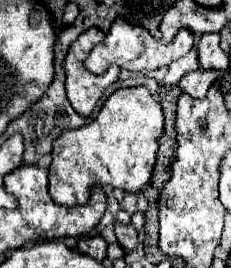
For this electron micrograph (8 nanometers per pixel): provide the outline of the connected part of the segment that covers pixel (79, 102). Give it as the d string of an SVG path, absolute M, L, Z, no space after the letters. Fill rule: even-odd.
M89 28L87 32L83 32L71 46L69 52L63 60L63 70L67 74L65 80L65 90L67 90L67 98L73 106L75 112L79 112L81 116L89 116L97 104L97 100L103 94L103 88L99 88L97 74L89 74L83 68L83 60L87 58L87 52L99 44L99 40L103 40L103 32L99 28Z

